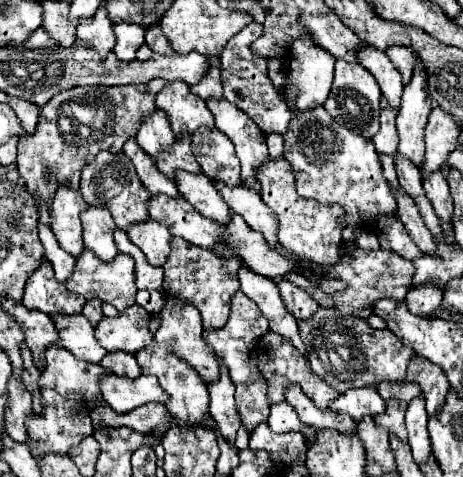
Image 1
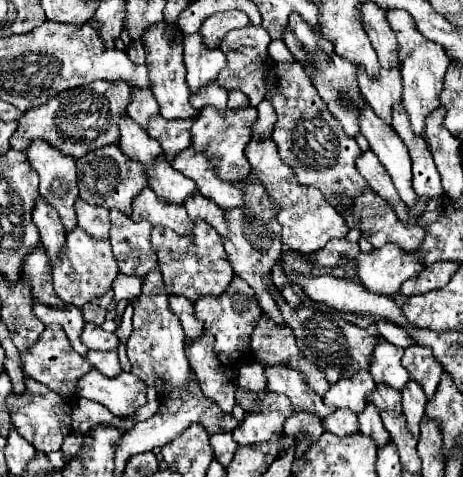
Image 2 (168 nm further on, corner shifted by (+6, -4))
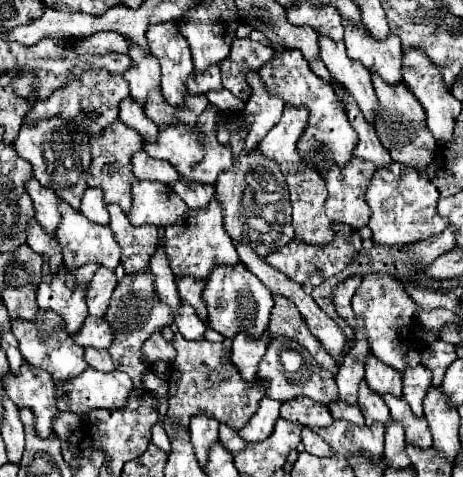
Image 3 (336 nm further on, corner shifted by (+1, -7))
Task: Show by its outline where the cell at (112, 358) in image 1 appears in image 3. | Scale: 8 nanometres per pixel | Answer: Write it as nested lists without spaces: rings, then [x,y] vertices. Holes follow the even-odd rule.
[[[88,347],[86,353],[84,353],[84,359],[86,359],[86,363],[90,367],[94,367],[98,371],[104,371],[104,373],[112,373],[116,369],[108,351],[100,351],[100,349],[90,349]]]

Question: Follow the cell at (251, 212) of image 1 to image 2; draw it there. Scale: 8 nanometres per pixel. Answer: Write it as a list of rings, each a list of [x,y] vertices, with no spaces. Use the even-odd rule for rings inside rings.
[[[185,150],[181,156],[175,156],[171,166],[179,172],[183,172],[187,178],[191,178],[197,184],[197,190],[211,198],[217,206],[225,210],[233,210],[243,206],[243,192],[239,186],[229,184],[227,180],[221,180],[217,172],[213,172],[213,160],[205,156],[203,152]]]

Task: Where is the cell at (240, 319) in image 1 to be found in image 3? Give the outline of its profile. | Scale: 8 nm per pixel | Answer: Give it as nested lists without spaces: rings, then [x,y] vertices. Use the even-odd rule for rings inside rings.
[[[238,263],[234,267],[216,267],[216,271],[210,273],[210,279],[206,281],[206,289],[204,289],[204,303],[208,307],[208,325],[222,333],[224,337],[234,337],[238,333],[246,333],[252,339],[258,339],[262,335],[262,331],[266,331],[268,327],[268,319],[270,319],[270,309],[274,307],[274,299],[272,293],[258,281],[254,279],[254,275],[250,275],[250,271]]]

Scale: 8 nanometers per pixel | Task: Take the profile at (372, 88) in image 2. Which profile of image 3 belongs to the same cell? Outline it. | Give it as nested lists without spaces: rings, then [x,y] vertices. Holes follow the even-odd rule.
[[[346,19],[344,23],[344,43],[348,57],[352,61],[360,61],[370,73],[376,73],[382,77],[388,85],[402,83],[402,47],[400,39],[396,35],[390,35],[384,41],[376,41],[370,37],[370,33],[354,31]]]

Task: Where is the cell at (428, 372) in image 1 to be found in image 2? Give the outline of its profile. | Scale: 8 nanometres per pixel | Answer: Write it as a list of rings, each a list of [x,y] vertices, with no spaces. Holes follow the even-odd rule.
[[[409,346],[405,350],[403,366],[407,368],[413,380],[421,382],[427,398],[433,398],[437,384],[441,380],[441,374],[443,374],[443,368],[441,364],[437,364],[433,352],[429,352],[429,348],[425,346]]]

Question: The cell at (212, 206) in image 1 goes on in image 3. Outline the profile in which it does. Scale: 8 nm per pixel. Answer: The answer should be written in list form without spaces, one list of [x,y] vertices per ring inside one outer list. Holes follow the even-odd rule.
[[[138,151],[138,155],[134,155],[134,175],[136,175],[136,179],[160,181],[164,185],[170,185],[170,183],[182,179],[182,175],[176,171],[176,167],[172,167],[166,161],[150,157],[146,151]]]

